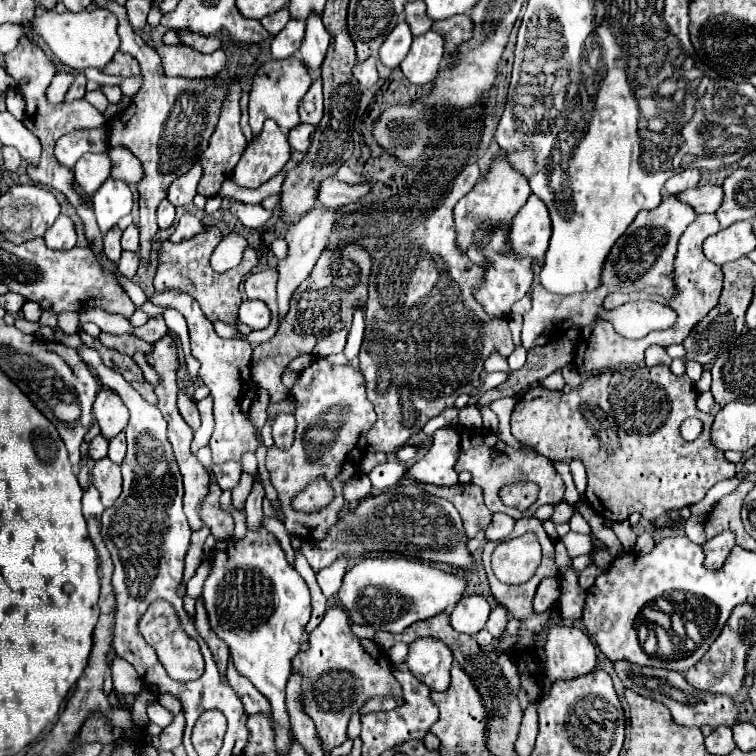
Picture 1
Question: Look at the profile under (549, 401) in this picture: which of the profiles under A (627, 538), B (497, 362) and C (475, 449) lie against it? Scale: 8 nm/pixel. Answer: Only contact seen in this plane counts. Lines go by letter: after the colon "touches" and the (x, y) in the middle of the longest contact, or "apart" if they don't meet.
A: touches (619, 521)
B: apart
C: touches (542, 455)

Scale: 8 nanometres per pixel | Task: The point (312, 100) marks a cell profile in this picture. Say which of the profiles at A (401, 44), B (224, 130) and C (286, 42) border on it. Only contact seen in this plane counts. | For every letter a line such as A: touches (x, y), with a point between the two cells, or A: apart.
A: apart
B: apart
C: apart

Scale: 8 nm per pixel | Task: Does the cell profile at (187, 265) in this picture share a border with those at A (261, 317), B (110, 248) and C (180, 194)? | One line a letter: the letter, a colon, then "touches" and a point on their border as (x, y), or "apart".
A: touches (238, 308)
B: apart
C: apart

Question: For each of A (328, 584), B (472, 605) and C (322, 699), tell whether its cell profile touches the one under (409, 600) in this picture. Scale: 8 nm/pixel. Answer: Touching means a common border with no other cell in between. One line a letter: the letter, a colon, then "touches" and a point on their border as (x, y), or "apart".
A: touches (343, 577)
B: touches (460, 600)
C: touches (347, 612)

